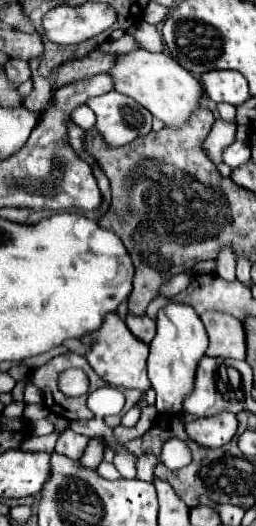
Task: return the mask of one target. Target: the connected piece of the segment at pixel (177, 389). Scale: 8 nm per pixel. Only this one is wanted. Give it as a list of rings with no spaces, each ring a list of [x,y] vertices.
[[[167,302],[167,306],[157,314],[157,334],[149,346],[151,354],[147,360],[147,368],[151,386],[157,392],[157,410],[161,414],[177,414],[181,412],[183,398],[193,388],[197,362],[207,350],[205,326],[195,310],[191,310],[191,306],[181,302]]]

